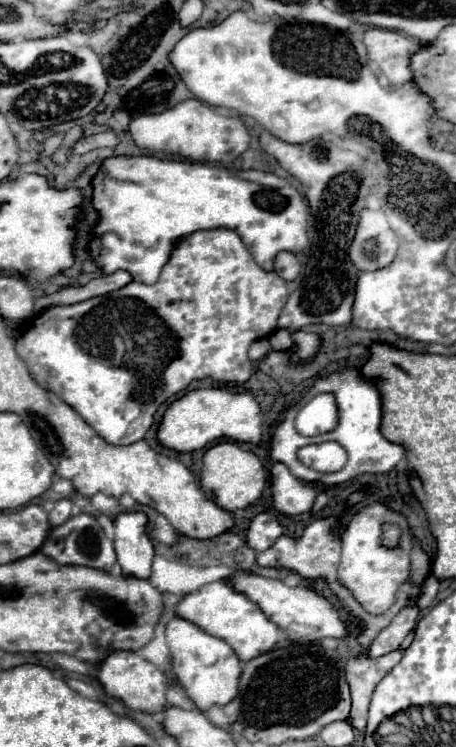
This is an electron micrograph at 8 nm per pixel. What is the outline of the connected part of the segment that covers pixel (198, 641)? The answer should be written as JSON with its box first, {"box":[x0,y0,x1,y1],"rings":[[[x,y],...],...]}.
{"box":[166,618,242,710],"rings":[[[172,618],[166,626],[166,642],[172,652],[172,672],[178,682],[184,686],[188,698],[202,710],[212,706],[224,706],[238,694],[238,678],[242,674],[242,664],[236,654],[220,656],[220,652],[234,652],[224,640],[212,638],[202,632],[198,626],[184,618]]]}

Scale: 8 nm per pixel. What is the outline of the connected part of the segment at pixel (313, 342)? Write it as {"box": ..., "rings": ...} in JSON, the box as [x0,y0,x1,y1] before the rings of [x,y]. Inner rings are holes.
{"box":[292,332,320,362],"rings":[[[294,332],[292,334],[294,342],[298,344],[298,354],[294,356],[294,362],[298,360],[310,360],[318,350],[320,350],[320,336],[318,334],[308,334],[308,332]]]}

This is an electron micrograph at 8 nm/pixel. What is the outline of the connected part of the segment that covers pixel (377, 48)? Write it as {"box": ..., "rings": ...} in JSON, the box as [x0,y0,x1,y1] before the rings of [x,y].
{"box":[364,28,422,86],"rings":[[[368,28],[364,34],[364,46],[370,60],[378,62],[392,86],[400,86],[402,82],[412,80],[414,74],[410,70],[410,58],[422,48],[418,42],[394,30]]]}

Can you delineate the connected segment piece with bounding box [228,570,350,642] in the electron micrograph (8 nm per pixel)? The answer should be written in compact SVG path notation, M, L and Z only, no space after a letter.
M246 570L234 572L228 578L228 582L234 586L234 590L246 594L252 602L258 602L258 606L266 614L266 618L270 618L280 630L284 630L292 642L314 642L314 640L320 640L326 636L344 638L350 630L348 622L340 620L340 612L336 608L332 608L326 598L322 598L320 594L316 594L310 588L302 588L302 586L290 588L282 580L264 578L260 574L246 572Z

